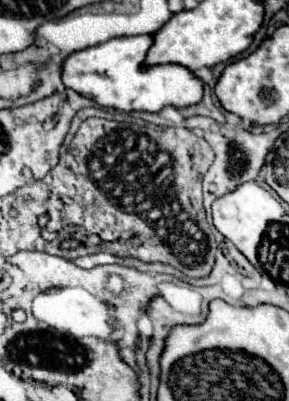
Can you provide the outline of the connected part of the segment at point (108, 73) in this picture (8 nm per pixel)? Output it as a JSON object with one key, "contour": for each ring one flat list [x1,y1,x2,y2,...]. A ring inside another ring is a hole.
{"contour":[[122,36,108,42,72,52,62,64,62,82,66,88,94,100,98,106,114,110,146,110,160,112,164,106,192,106,200,102,204,82,196,78,188,68,176,64,144,68,146,50,152,46,150,36]]}

